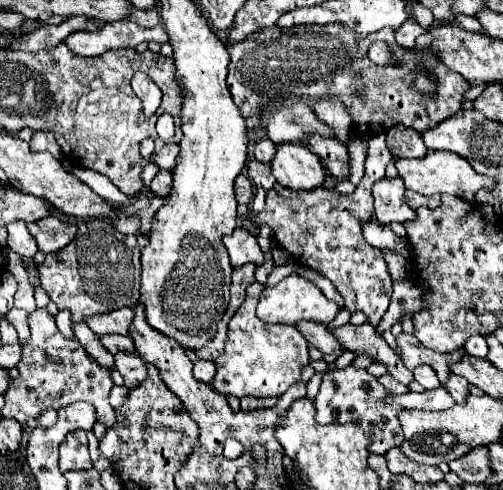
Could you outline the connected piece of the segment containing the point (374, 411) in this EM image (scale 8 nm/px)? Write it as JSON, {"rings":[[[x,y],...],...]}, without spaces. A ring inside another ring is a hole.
{"rings":[[[345,368],[335,372],[325,372],[321,380],[321,390],[315,398],[317,406],[317,422],[329,424],[329,422],[361,422],[361,428],[365,434],[373,432],[373,450],[371,454],[385,454],[393,446],[401,446],[405,442],[405,434],[399,424],[399,412],[401,406],[389,406],[383,400],[389,398],[391,392],[383,388],[383,384],[371,376],[365,368]]]}

